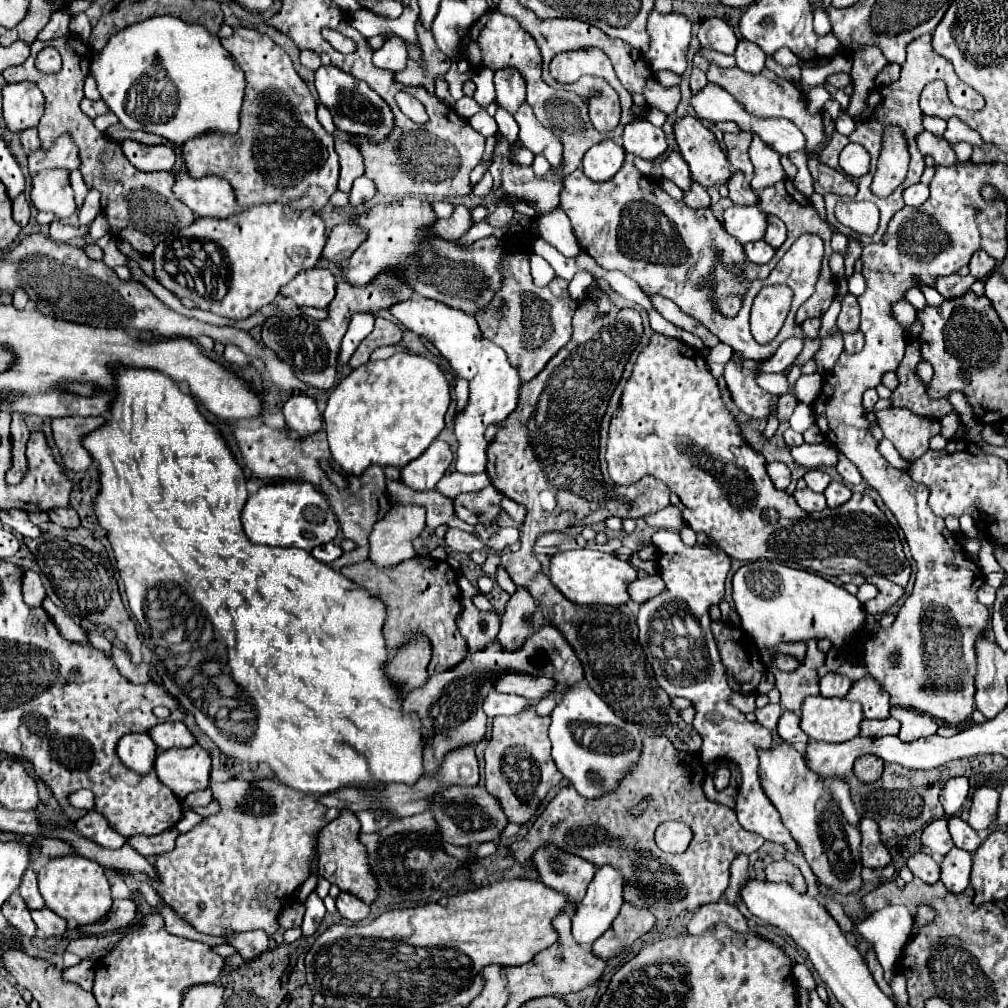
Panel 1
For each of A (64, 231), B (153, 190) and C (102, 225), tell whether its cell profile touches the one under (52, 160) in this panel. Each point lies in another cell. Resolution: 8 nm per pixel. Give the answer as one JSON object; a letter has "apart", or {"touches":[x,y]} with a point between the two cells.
{"A":"apart","B":{"touches":[74,144]},"C":"apart"}

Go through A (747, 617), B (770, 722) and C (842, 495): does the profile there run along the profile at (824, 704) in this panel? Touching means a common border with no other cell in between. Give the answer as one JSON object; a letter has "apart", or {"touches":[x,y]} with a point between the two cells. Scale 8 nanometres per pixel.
{"A":"apart","B":"apart","C":"apart"}

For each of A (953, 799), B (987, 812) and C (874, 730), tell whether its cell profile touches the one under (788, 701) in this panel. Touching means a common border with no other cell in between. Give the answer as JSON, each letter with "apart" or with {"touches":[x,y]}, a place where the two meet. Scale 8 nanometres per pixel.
{"A":"apart","B":"apart","C":"apart"}

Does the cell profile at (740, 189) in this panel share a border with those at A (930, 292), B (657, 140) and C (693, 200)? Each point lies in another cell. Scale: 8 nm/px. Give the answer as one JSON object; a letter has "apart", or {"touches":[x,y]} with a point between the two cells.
{"A":"apart","B":"apart","C":"apart"}

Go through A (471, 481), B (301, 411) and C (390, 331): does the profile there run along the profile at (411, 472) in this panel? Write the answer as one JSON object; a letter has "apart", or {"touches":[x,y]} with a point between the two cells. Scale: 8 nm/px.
{"A":{"touches":[440,479]},"B":{"touches":[322,418]},"C":{"touches":[361,364]}}

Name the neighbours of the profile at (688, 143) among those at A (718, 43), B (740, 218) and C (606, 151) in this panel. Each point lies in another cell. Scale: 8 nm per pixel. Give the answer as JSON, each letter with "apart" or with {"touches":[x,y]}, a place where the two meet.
{"A":"apart","B":"apart","C":"apart"}

